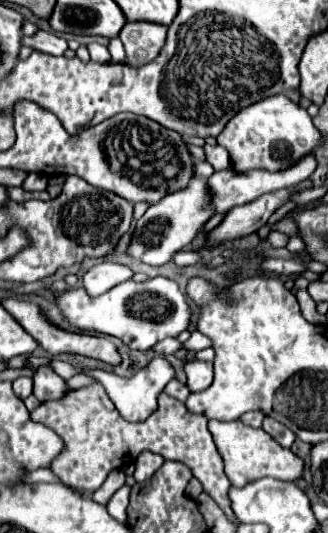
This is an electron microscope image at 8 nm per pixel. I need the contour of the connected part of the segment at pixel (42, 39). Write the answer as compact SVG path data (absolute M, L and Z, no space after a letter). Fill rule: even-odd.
M38 30L30 37L23 36L22 46L28 46L54 56L62 56L68 50L68 44L64 38L43 30Z

